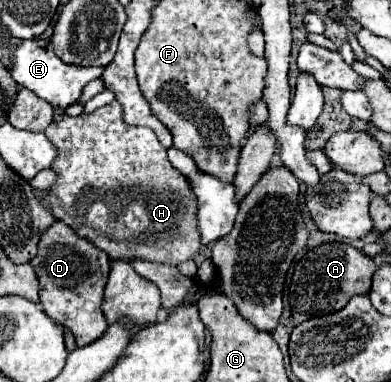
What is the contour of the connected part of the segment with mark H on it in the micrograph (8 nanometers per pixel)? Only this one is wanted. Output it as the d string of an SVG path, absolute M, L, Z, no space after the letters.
M117 100L109 102L107 106L101 106L89 114L81 114L77 118L65 116L61 122L51 122L49 128L45 130L45 136L49 138L49 142L57 148L57 156L51 164L51 170L57 174L57 182L55 188L49 192L39 192L33 190L39 198L39 202L51 210L55 220L63 220L67 226L71 226L75 230L75 234L79 238L85 238L89 242L93 242L93 246L97 246L99 250L103 250L111 260L123 258L125 262L133 262L133 258L141 258L141 260L149 260L149 262L157 262L157 264L169 264L169 266L177 266L189 258L193 258L197 254L197 250L201 248L199 242L199 230L197 230L197 200L195 194L187 182L187 178L171 166L171 162L167 160L167 150L161 146L161 142L157 140L157 136L153 134L153 130L149 128L141 128L141 126L127 126L121 118L121 106Z

